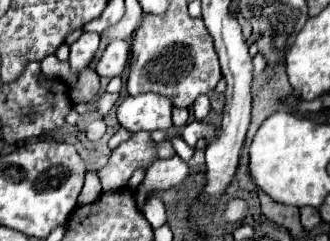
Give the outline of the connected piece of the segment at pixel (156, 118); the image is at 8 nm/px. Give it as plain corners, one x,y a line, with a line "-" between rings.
157,93
125,97
117,107
117,121
131,133
171,127
171,101

